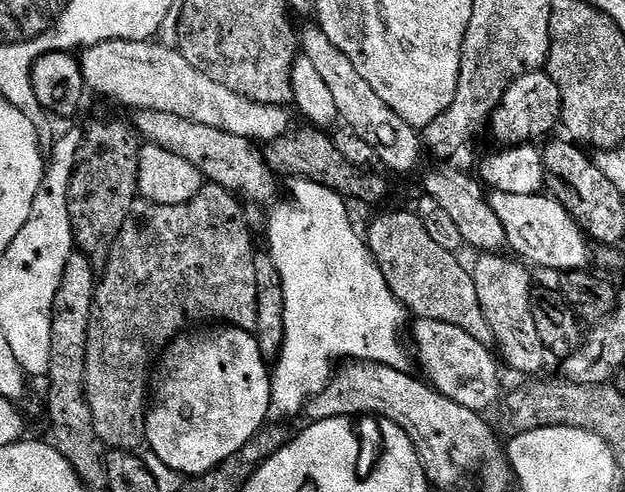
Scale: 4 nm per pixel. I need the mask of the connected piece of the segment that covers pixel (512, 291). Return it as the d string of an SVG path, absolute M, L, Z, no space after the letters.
M497 252L480 255L472 276L485 320L494 332L494 343L499 346L497 352L502 363L521 374L527 374L523 376L535 376L549 360L549 355L533 320L530 269L518 259L508 257Z

